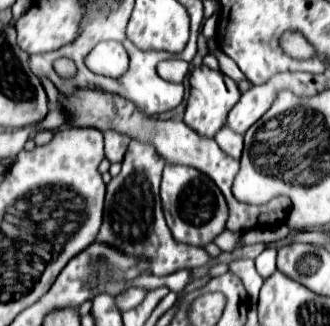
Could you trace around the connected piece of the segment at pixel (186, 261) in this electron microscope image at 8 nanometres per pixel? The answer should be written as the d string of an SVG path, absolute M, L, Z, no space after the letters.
M130 141L122 161L122 171L108 183L104 223L100 227L100 243L108 243L124 253L146 257L152 263L154 275L170 275L180 269L192 269L204 265L210 255L202 247L182 245L174 241L160 207L160 177L166 161L156 153L150 143Z

